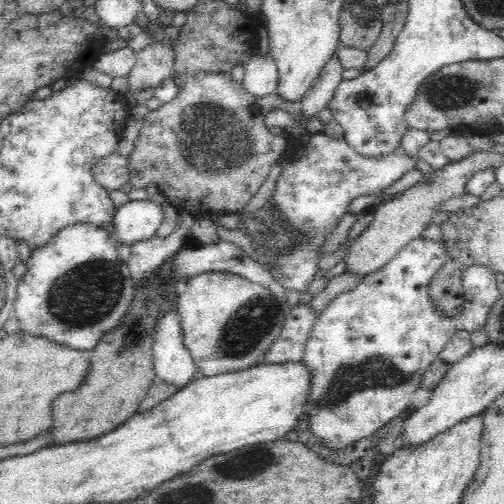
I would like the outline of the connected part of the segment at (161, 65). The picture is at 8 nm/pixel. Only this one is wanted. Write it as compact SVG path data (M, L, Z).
M156 41L138 51L134 68L128 74L129 90L141 91L158 86L171 75L174 60L173 45L169 41Z

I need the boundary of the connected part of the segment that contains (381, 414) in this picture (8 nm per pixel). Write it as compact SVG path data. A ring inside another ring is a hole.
M415 238L401 248L392 260L376 272L367 274L356 288L339 294L319 313L300 362L311 371L311 392L306 406L309 427L324 445L334 450L343 449L401 416L410 408L412 394L420 388L424 372L438 360L455 331L472 333L486 325L490 308L500 297L494 272L479 264L462 268L461 285L465 301L457 317L447 317L436 311L428 296L432 278L436 278L436 272L446 262L448 250L444 249L442 240Z

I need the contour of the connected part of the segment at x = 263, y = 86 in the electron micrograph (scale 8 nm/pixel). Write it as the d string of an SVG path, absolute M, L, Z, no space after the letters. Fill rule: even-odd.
M253 54L253 57L245 64L242 86L257 97L276 93L278 67L270 54L267 56Z

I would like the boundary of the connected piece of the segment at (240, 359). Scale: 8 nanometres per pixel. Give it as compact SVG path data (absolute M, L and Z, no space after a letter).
M203 272L190 277L177 299L182 341L200 376L214 376L257 366L280 337L287 311L269 288L231 272Z

